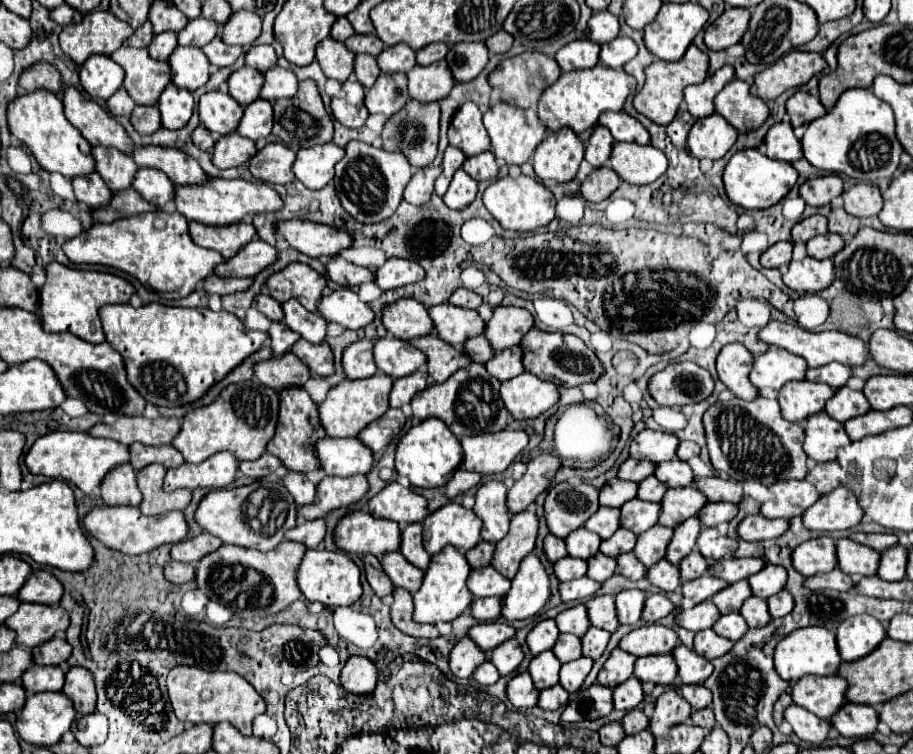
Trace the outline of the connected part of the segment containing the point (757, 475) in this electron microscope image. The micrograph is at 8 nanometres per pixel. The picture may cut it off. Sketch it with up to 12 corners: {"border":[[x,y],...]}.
{"border":[[768,398],[704,414],[712,466],[732,480],[804,480],[802,426]]}

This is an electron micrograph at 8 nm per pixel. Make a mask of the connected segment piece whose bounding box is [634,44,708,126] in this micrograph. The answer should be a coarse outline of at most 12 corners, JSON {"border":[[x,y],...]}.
{"border":[[694,44],[678,62],[656,60],[634,108],[652,122],[674,120],[684,88],[708,76]]}

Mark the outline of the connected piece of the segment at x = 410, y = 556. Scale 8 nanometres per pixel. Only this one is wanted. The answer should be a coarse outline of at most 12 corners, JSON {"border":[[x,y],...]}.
{"border":[[422,524],[402,532],[400,552],[416,568],[432,556],[422,546]]}

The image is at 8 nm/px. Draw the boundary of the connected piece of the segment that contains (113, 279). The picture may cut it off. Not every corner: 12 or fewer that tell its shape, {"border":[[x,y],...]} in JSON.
{"border":[[48,264],[44,330],[104,342],[98,310],[134,286],[106,272]]}

